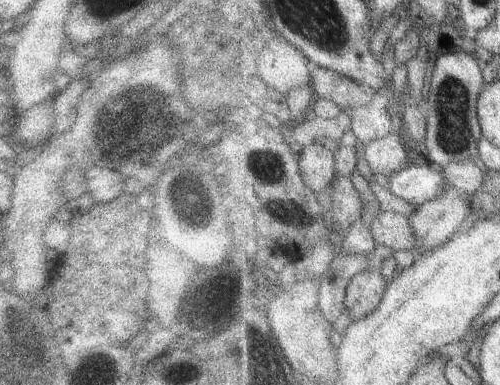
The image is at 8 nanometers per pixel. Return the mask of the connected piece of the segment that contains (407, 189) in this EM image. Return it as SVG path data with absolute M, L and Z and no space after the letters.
M411 164L390 176L389 189L393 195L416 205L417 208L441 195L448 183L442 169L432 164Z

